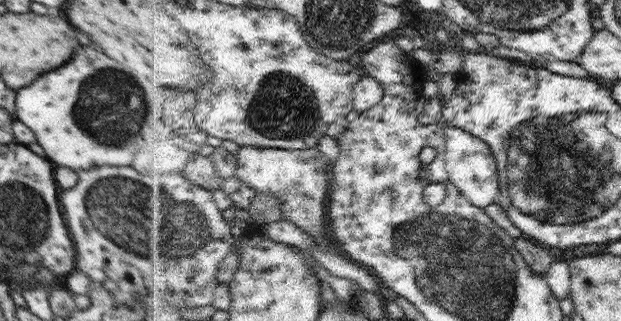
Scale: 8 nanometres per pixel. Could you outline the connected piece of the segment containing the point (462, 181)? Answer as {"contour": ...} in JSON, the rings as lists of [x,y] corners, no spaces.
{"contour":[[[449,126],[449,155],[447,167],[452,183],[479,207],[487,208],[499,201],[501,195],[500,167],[497,156],[481,136],[465,131],[465,128]]]}

